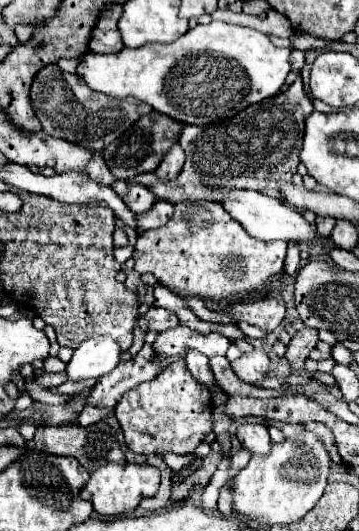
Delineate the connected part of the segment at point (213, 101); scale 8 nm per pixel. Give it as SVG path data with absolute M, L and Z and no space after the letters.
M212 20L210 24L194 26L184 36L180 36L172 44L158 44L150 42L140 48L124 48L116 54L94 54L86 52L80 58L76 74L84 80L92 90L102 92L114 98L138 98L150 104L154 110L176 118L182 124L196 124L204 126L222 118L230 118L244 110L250 104L256 104L264 98L270 98L280 92L288 72L290 72L290 50L278 48L270 42L270 38L258 30L226 24L220 20Z

